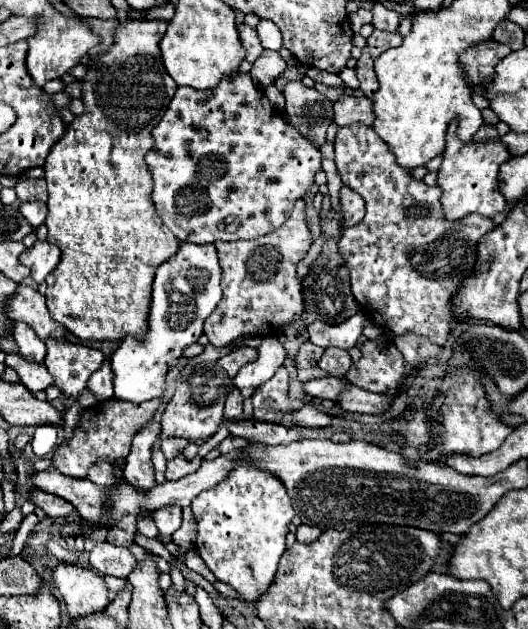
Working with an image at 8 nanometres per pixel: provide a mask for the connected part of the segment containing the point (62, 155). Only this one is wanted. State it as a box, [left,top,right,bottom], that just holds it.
[44,19,178,341]

